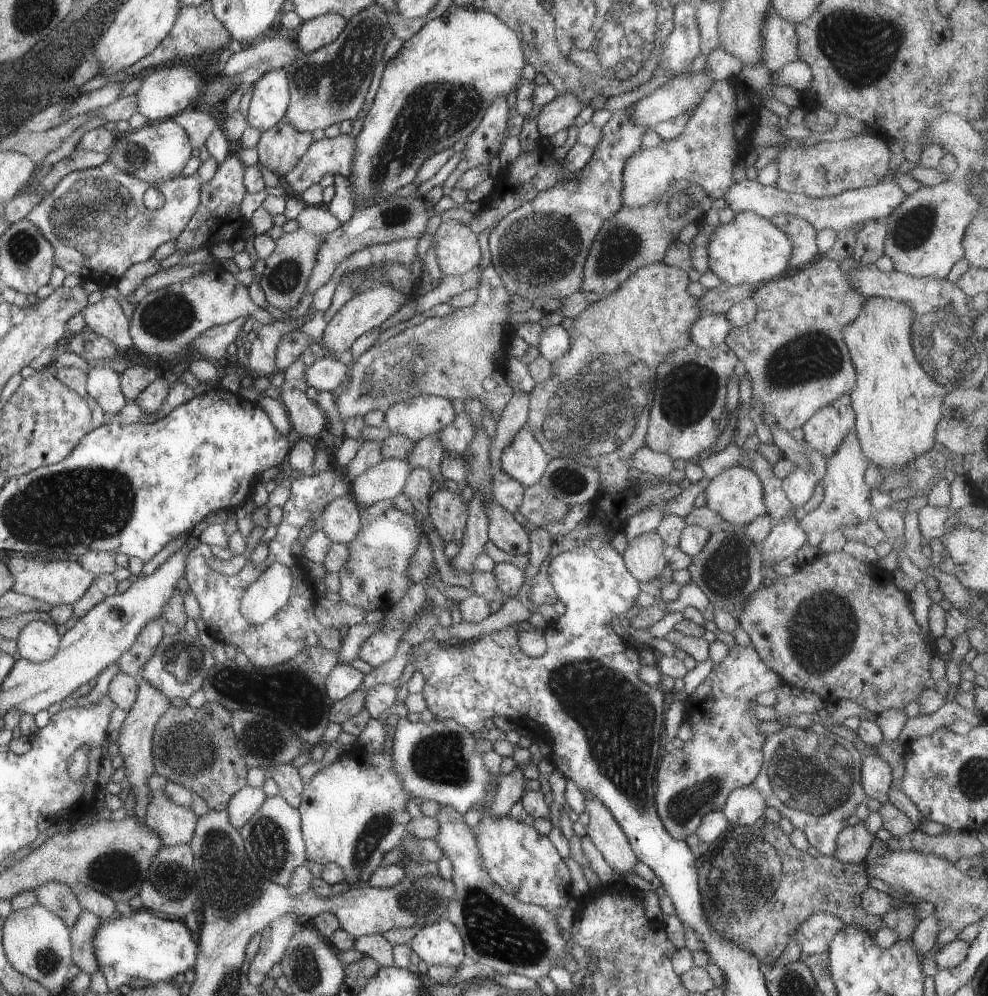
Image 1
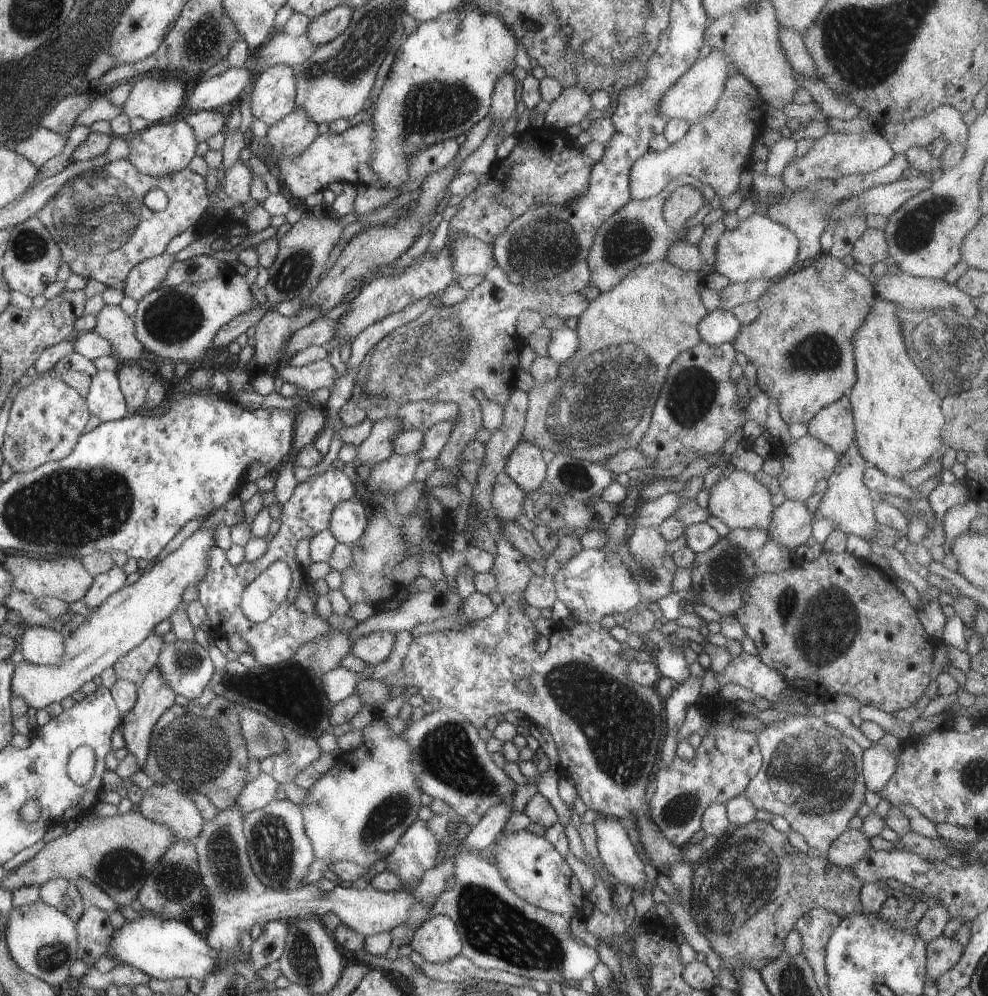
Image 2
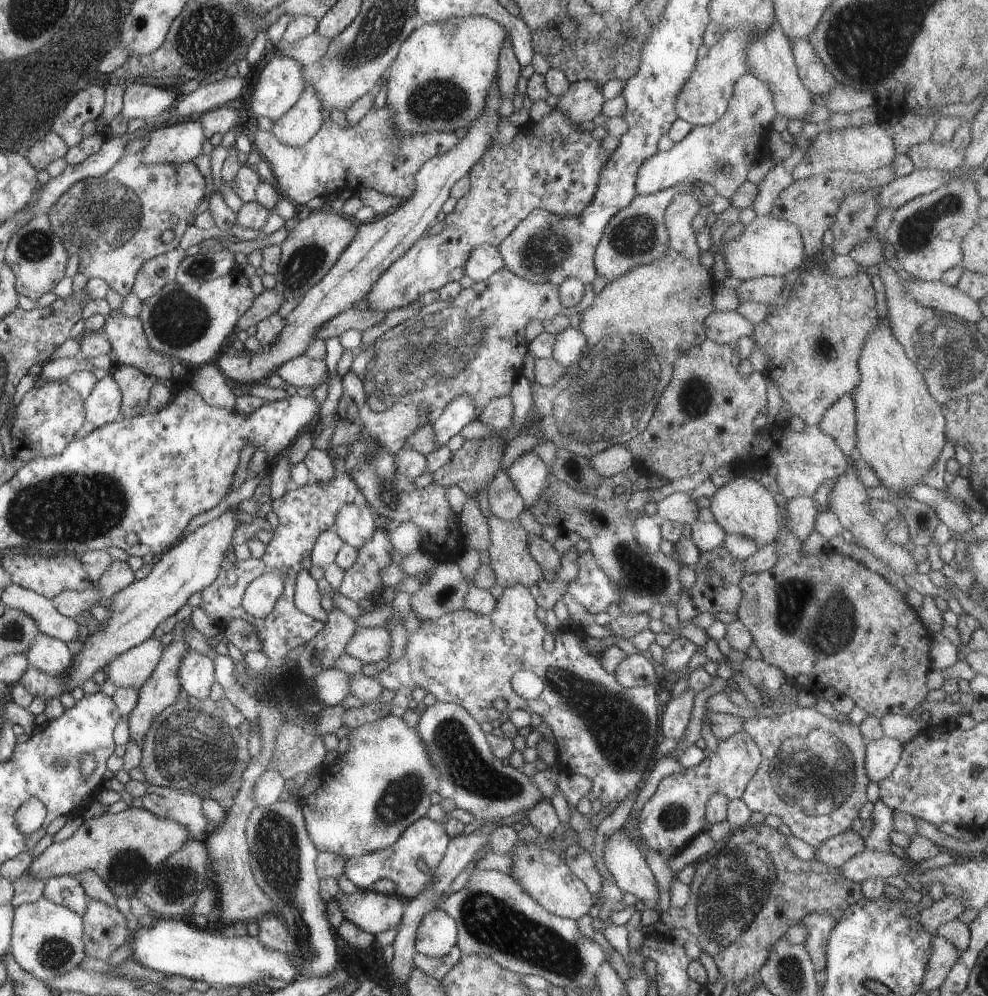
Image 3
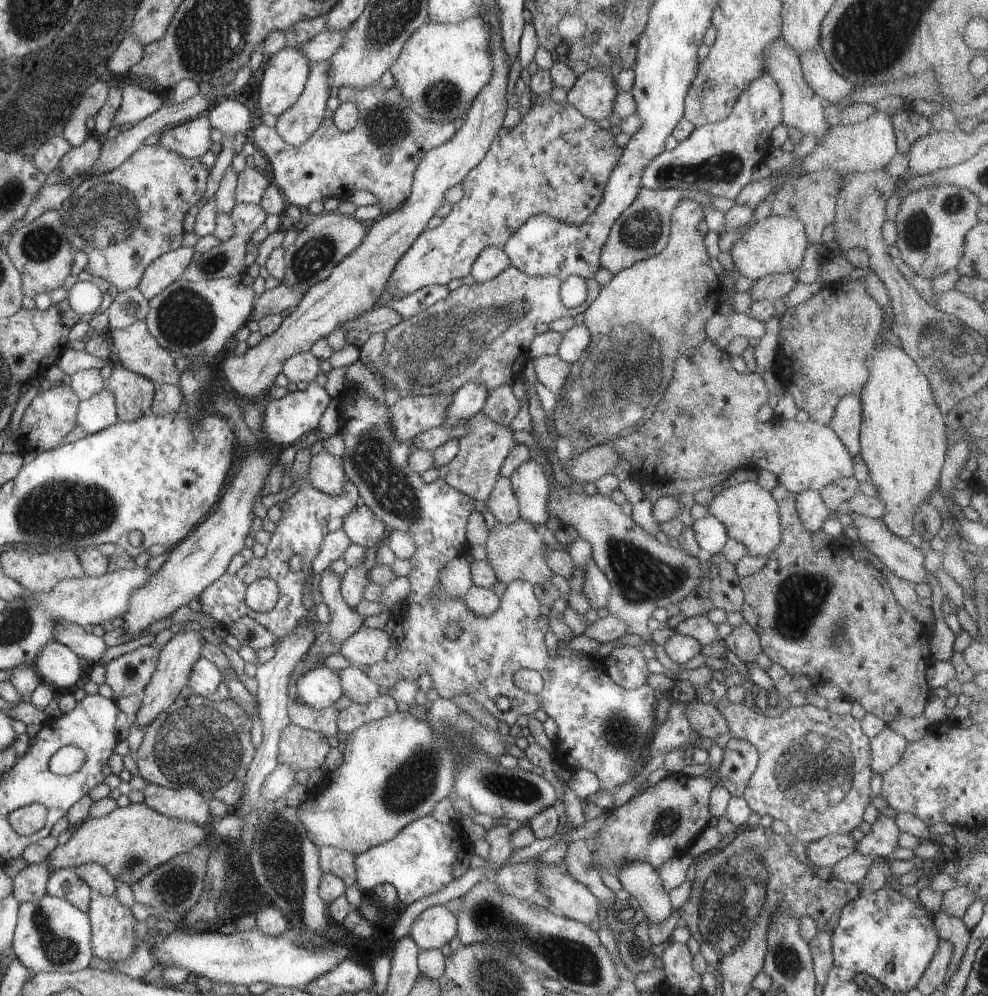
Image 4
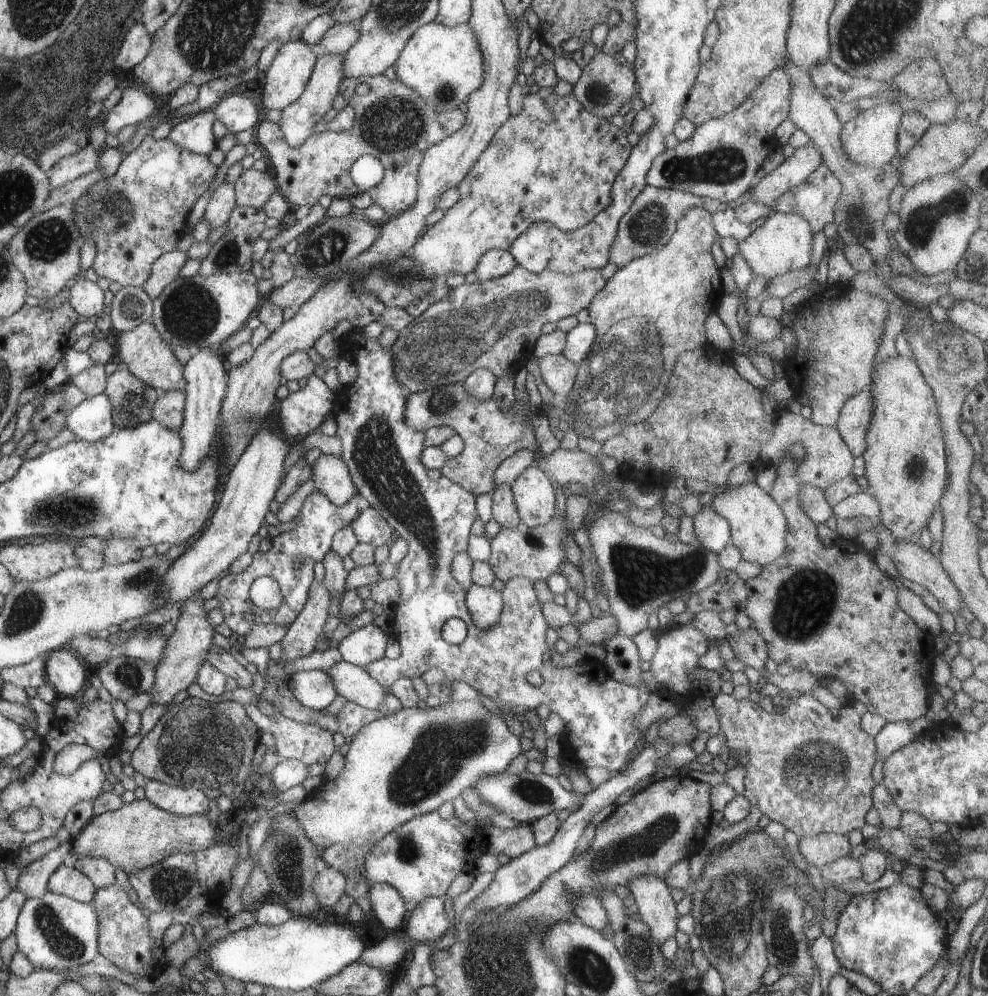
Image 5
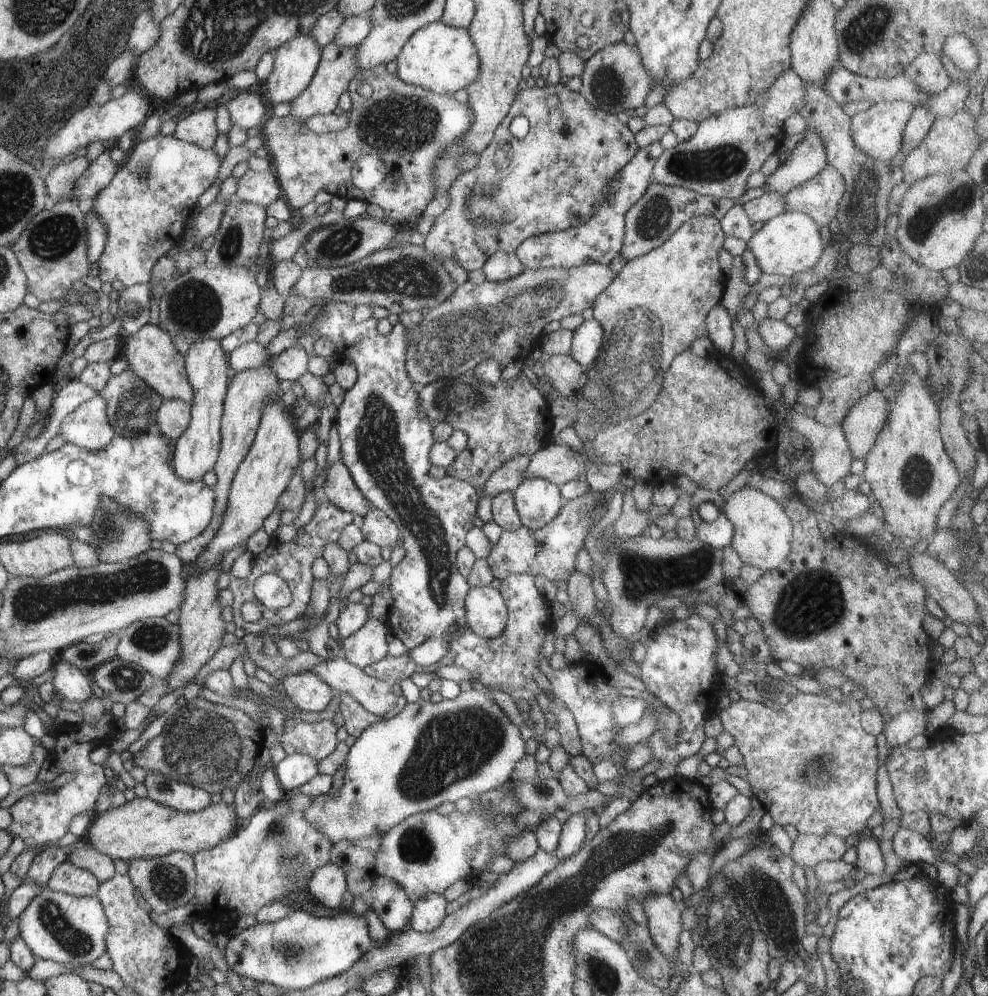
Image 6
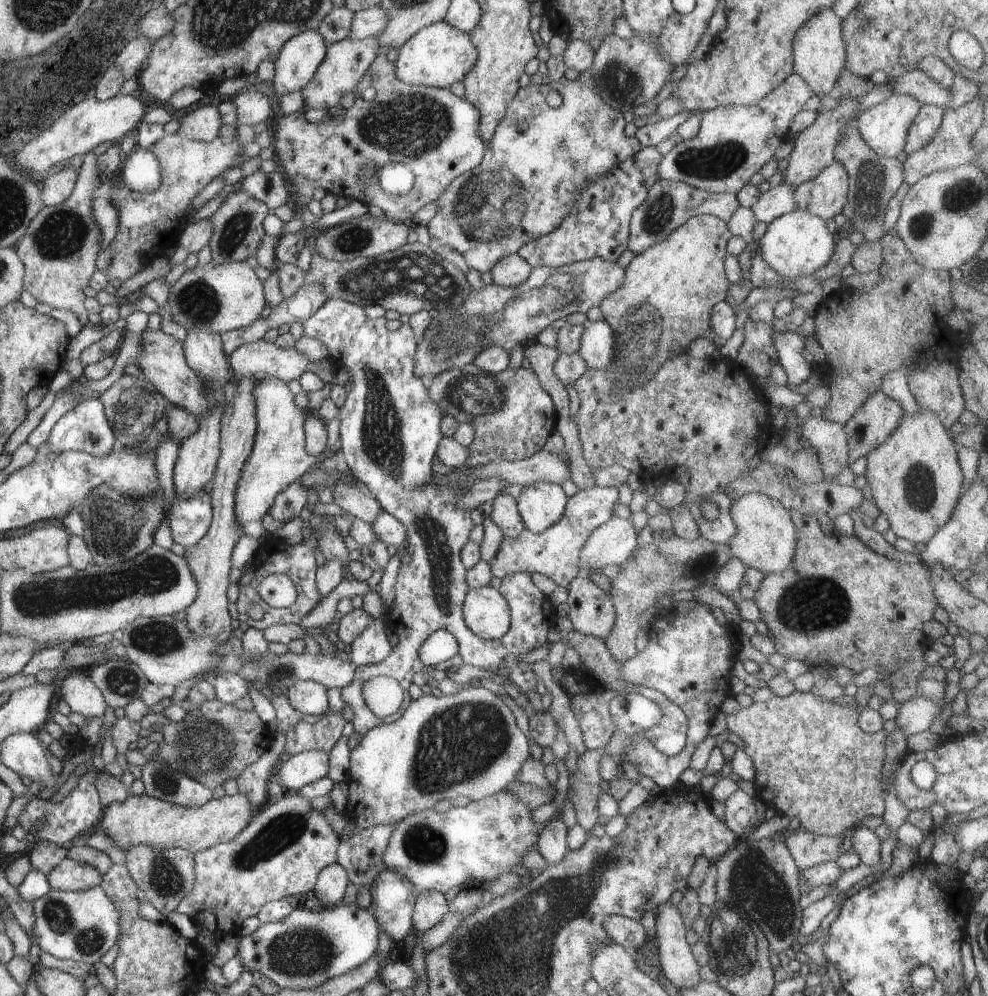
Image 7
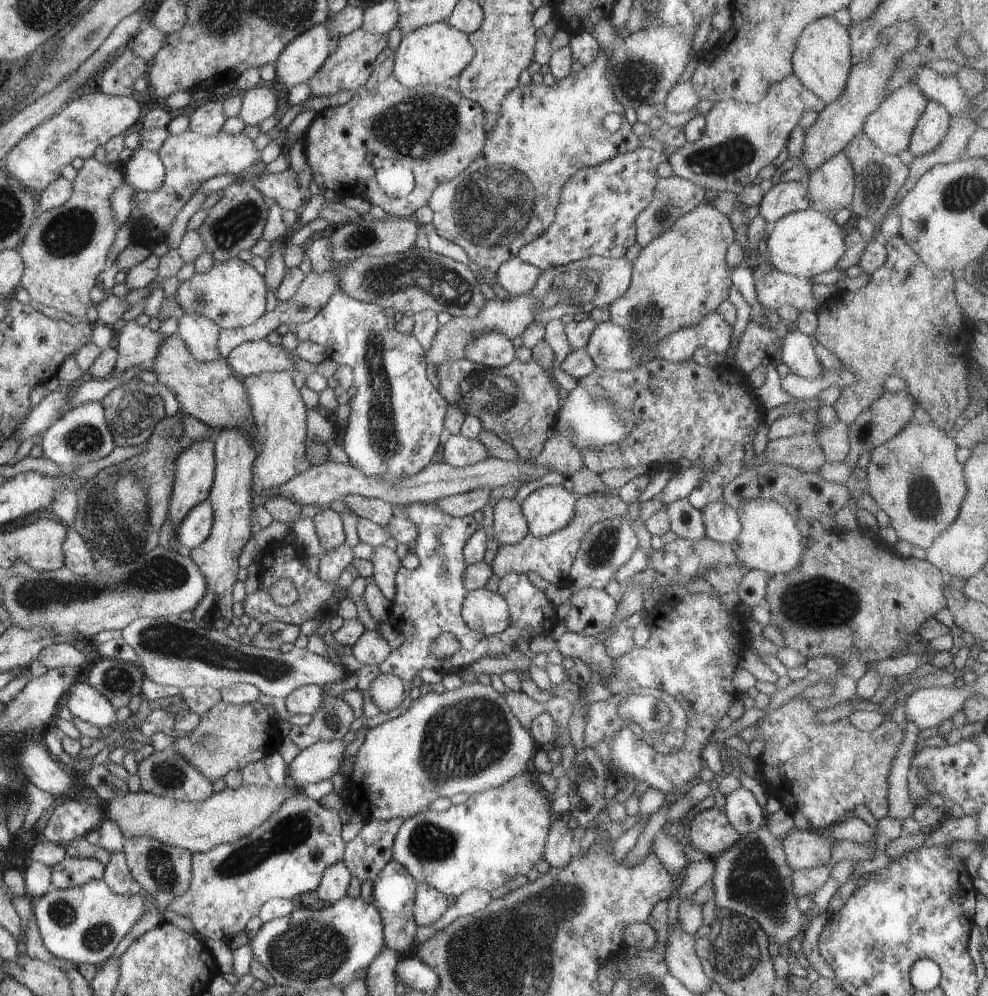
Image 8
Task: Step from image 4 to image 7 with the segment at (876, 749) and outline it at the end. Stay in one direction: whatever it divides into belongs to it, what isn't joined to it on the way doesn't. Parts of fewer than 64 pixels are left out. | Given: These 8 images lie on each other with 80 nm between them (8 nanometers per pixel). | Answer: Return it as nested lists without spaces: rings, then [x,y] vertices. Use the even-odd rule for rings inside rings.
[[[917,694],[914,700],[900,705],[897,717],[890,726],[900,728],[904,732],[904,736],[910,738],[912,734],[929,730],[934,718],[946,704],[945,700],[942,703],[937,703]]]

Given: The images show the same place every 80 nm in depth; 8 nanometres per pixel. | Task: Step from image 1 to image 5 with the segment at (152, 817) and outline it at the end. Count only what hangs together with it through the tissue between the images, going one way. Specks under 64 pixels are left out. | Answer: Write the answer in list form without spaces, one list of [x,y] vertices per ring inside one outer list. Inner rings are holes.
[[[147,781],[143,789],[146,799],[173,815],[208,814],[210,799],[201,790],[168,786],[158,781]]]

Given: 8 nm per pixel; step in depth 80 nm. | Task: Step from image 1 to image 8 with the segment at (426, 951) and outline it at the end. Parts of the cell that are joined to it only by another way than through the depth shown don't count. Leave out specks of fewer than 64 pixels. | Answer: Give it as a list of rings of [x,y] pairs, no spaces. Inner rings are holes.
[[[418,882],[413,903],[414,921],[418,927],[434,924],[449,908],[447,897],[428,886],[424,882]]]

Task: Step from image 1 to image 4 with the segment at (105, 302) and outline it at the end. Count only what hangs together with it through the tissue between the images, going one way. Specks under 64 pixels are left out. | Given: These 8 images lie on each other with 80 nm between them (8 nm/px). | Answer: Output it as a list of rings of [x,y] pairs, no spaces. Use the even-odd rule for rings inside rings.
[[[144,319],[135,320],[126,328],[108,329],[105,335],[113,342],[114,363],[119,363],[156,384],[179,386],[182,372],[177,370],[174,365],[175,356],[155,341],[155,338],[149,333]]]

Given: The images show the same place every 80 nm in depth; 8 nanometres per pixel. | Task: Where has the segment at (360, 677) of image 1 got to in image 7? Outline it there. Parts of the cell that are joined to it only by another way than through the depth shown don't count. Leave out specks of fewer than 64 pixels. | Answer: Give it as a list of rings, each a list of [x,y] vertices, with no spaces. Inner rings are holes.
[[[313,680],[298,681],[285,694],[294,710],[302,714],[324,714],[328,711],[328,689]]]

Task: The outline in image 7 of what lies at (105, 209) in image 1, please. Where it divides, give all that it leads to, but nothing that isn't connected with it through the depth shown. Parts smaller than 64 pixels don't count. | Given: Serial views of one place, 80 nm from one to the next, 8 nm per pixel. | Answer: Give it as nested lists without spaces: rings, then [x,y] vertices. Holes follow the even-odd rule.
[[[178,133],[165,134],[151,148],[144,149],[150,151],[158,160],[161,166],[162,182],[160,186],[150,192],[134,191],[126,184],[122,178],[117,177],[112,183],[113,191],[111,192],[112,204],[117,208],[118,215],[118,232],[114,237],[111,248],[113,256],[106,270],[107,280],[128,280],[135,274],[138,274],[145,268],[150,258],[156,255],[164,254],[166,250],[175,248],[178,245],[179,236],[182,228],[186,225],[187,215],[186,210],[190,206],[190,202],[202,192],[214,178],[220,175],[227,168],[241,166],[240,162],[240,147],[242,143],[236,139],[230,144],[224,144],[220,138],[215,138],[212,142],[205,143],[181,137]]]

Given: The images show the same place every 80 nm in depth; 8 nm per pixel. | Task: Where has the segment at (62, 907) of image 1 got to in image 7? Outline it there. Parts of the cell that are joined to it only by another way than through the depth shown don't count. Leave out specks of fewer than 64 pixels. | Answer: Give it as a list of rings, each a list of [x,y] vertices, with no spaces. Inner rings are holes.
[[[62,860],[47,876],[52,889],[63,891],[87,891],[100,887],[104,876],[90,865],[70,860]]]

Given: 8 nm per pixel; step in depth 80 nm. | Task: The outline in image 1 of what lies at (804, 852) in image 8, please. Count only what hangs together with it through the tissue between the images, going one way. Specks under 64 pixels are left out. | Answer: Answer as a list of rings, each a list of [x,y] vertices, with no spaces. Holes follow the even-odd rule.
[[[862,821],[854,826],[846,825],[838,833],[834,858],[843,863],[865,863],[874,839]]]

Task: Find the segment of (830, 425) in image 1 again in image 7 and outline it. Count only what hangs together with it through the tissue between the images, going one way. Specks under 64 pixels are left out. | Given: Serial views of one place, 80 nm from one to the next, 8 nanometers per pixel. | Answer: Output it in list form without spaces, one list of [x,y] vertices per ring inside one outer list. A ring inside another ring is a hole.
[[[882,391],[870,395],[845,422],[850,463],[882,444],[906,415],[900,404]]]

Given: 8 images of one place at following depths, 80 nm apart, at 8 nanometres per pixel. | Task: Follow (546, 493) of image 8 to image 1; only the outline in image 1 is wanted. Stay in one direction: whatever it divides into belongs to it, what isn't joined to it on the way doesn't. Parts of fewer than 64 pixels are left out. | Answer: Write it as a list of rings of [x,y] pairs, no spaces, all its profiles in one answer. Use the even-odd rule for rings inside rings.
[[[526,424],[502,451],[501,469],[530,488],[540,482],[549,463],[548,457],[532,429]]]

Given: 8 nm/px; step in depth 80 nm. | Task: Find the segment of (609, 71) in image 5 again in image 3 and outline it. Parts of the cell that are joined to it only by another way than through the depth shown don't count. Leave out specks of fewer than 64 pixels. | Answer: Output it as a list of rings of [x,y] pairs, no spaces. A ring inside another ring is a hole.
[[[576,81],[570,84],[568,90],[559,98],[555,110],[578,125],[592,121],[601,111],[606,100],[602,95],[602,89],[590,81]]]

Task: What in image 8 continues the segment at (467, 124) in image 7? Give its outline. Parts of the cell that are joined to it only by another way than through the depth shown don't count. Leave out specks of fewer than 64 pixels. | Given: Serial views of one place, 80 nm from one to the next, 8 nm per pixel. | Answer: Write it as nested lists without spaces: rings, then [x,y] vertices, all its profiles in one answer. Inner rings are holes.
[[[384,48],[381,54],[378,54],[378,58],[373,65],[373,72],[370,79],[362,88],[354,92],[354,96],[345,104],[335,107],[326,108],[321,113],[317,114],[317,118],[314,118],[312,124],[303,136],[304,144],[304,156],[306,158],[306,164],[310,168],[310,174],[312,175],[311,182],[316,182],[318,187],[326,188],[327,190],[333,190],[338,197],[358,197],[368,200],[372,205],[379,206],[390,216],[396,216],[403,219],[412,218],[413,214],[421,209],[424,205],[429,204],[434,189],[444,181],[452,180],[455,176],[458,176],[463,170],[466,170],[472,161],[481,154],[483,146],[485,145],[484,121],[485,112],[484,109],[474,101],[464,98],[458,90],[453,90],[446,85],[418,85],[417,87],[405,87],[396,80],[394,77],[394,54],[395,51],[390,48]],[[372,158],[392,158],[392,160],[398,160],[399,164],[414,165],[414,172],[416,172],[416,188],[404,196],[404,198],[390,198],[386,196],[380,188],[378,188],[378,182],[376,182],[376,170],[372,168]]]

